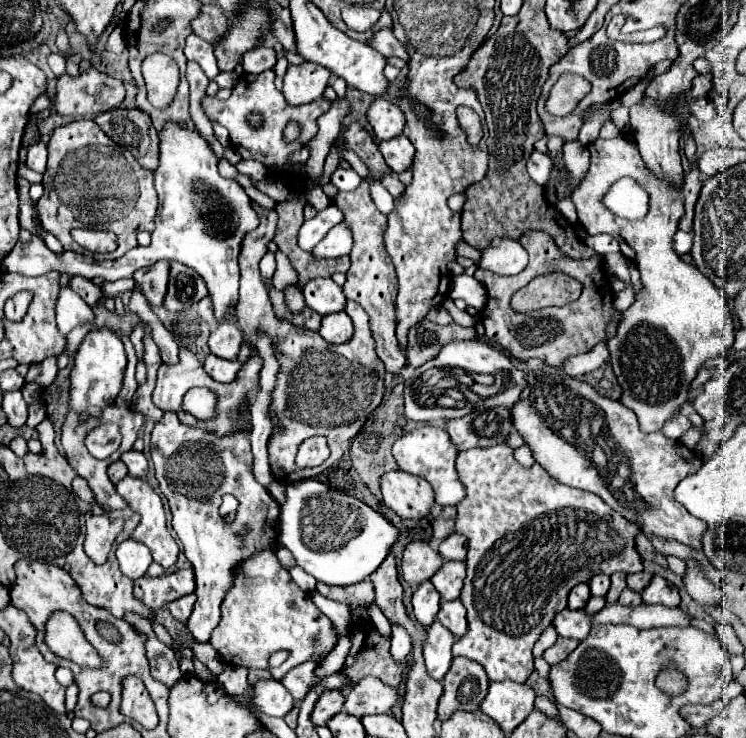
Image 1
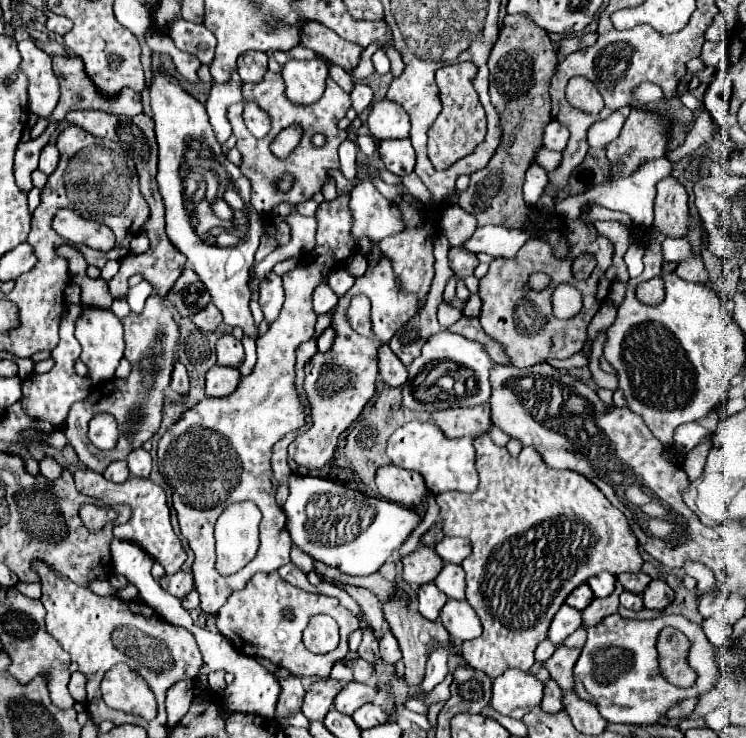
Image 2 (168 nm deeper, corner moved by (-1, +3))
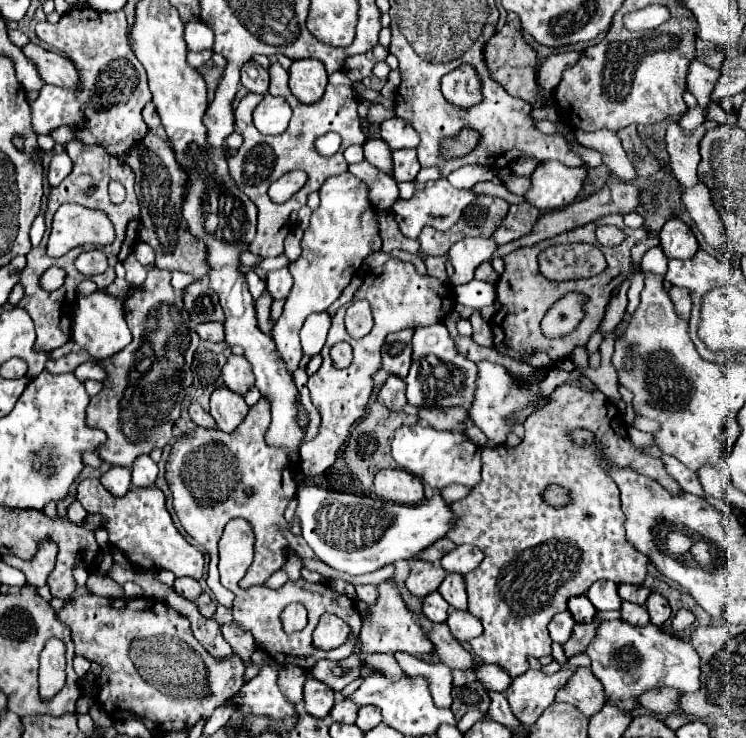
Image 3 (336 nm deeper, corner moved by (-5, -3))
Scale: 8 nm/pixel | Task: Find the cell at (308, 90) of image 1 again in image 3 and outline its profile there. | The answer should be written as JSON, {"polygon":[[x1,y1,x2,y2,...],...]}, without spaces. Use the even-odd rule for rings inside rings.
{"polygon":[[316,59,294,61,288,73,290,73,290,91,298,101,310,105,324,95,328,73]]}

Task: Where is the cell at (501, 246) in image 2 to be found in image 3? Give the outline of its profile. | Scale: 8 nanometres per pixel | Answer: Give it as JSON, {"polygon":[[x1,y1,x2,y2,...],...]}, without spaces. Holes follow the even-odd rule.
{"polygon":[[472,237,472,239,462,239,452,245,448,251,450,261,454,265,454,275,450,281,454,285,466,285,474,277,474,269,484,263,492,261,498,245,490,237]]}

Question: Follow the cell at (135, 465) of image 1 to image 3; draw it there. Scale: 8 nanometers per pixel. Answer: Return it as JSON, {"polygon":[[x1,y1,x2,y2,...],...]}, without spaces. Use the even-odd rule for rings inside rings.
{"polygon":[[140,455,132,463,132,485,134,487,150,487,150,485,154,485,156,475,158,475,158,467,148,455]]}

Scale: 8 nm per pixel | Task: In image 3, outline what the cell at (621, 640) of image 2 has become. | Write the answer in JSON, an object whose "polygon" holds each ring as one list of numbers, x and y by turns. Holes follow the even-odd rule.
{"polygon":[[604,621,590,641,586,655,592,659,592,671,596,675,596,661,602,667,618,667,624,671,624,683,630,685,630,695,606,695,606,705,620,707,624,713,634,713,640,703,638,697,654,687,674,687,684,693,694,693,700,687,700,659,688,641,666,633,656,625,628,625,626,621]]}

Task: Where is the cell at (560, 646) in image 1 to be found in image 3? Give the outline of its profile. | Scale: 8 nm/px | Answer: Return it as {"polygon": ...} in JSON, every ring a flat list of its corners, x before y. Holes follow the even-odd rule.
{"polygon":[[578,667,562,691,556,693,556,701,566,701,590,717,604,707,604,689,588,667]]}

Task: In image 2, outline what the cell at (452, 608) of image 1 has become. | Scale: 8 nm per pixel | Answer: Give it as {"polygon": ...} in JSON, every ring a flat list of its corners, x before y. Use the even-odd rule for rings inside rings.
{"polygon":[[448,599,448,603,440,611,440,621,456,643,474,639,482,633,480,617,476,615,476,611,470,607,468,601]]}

